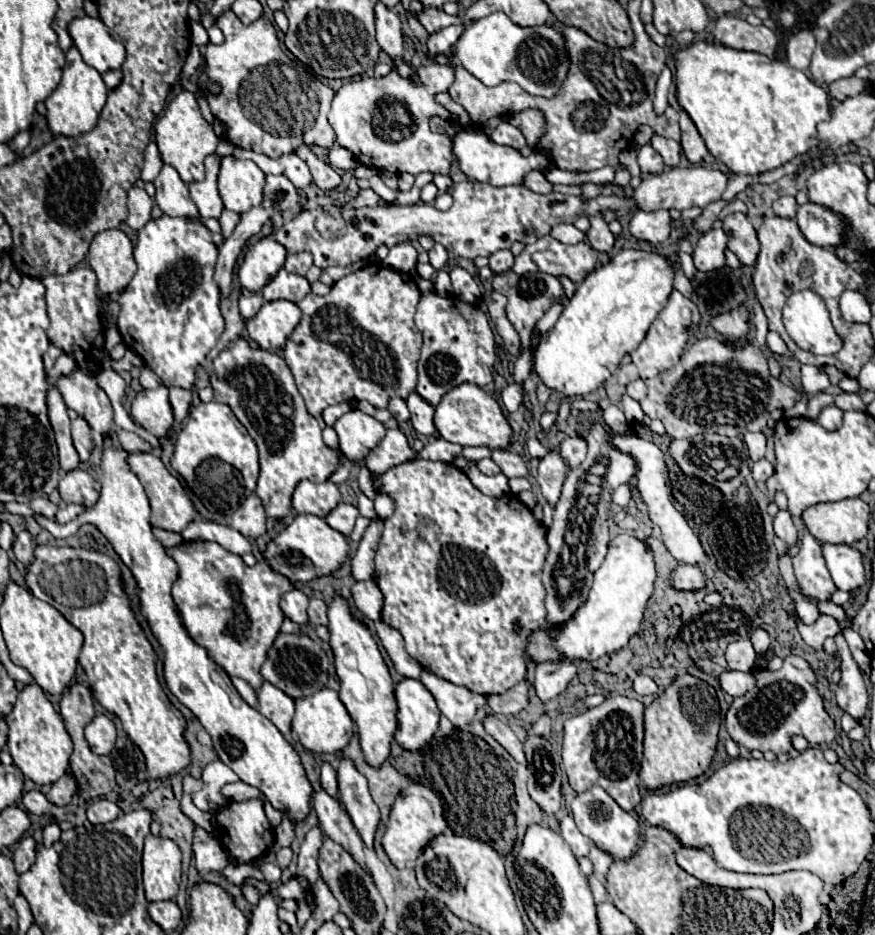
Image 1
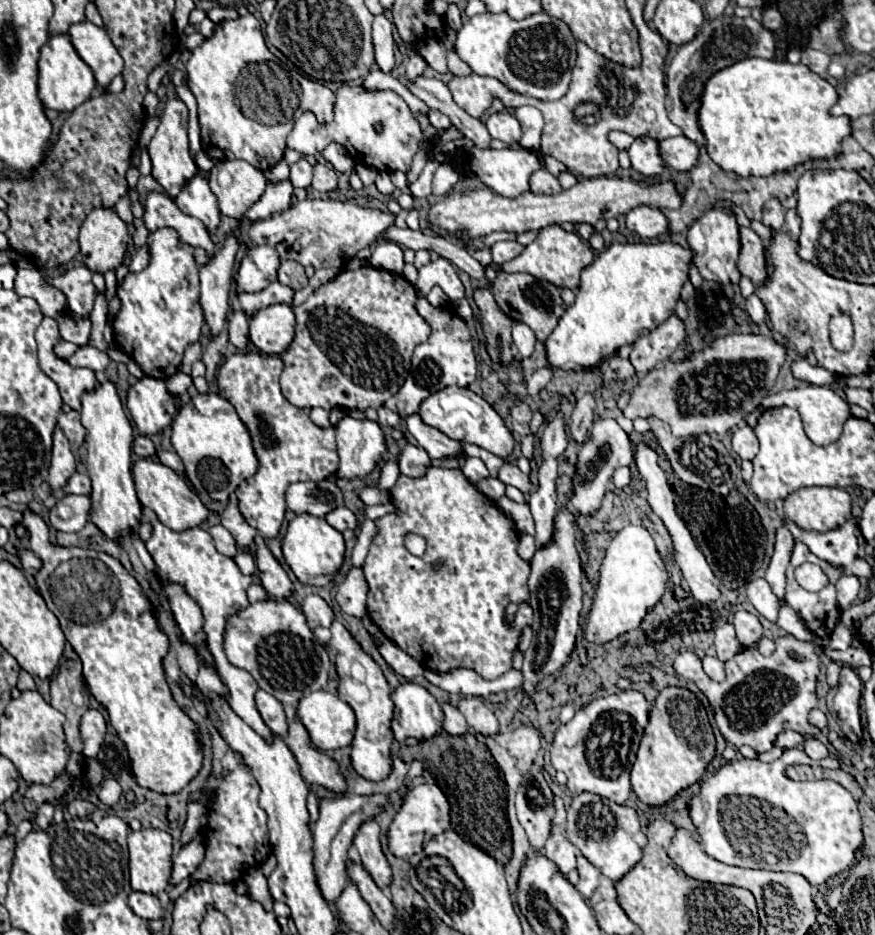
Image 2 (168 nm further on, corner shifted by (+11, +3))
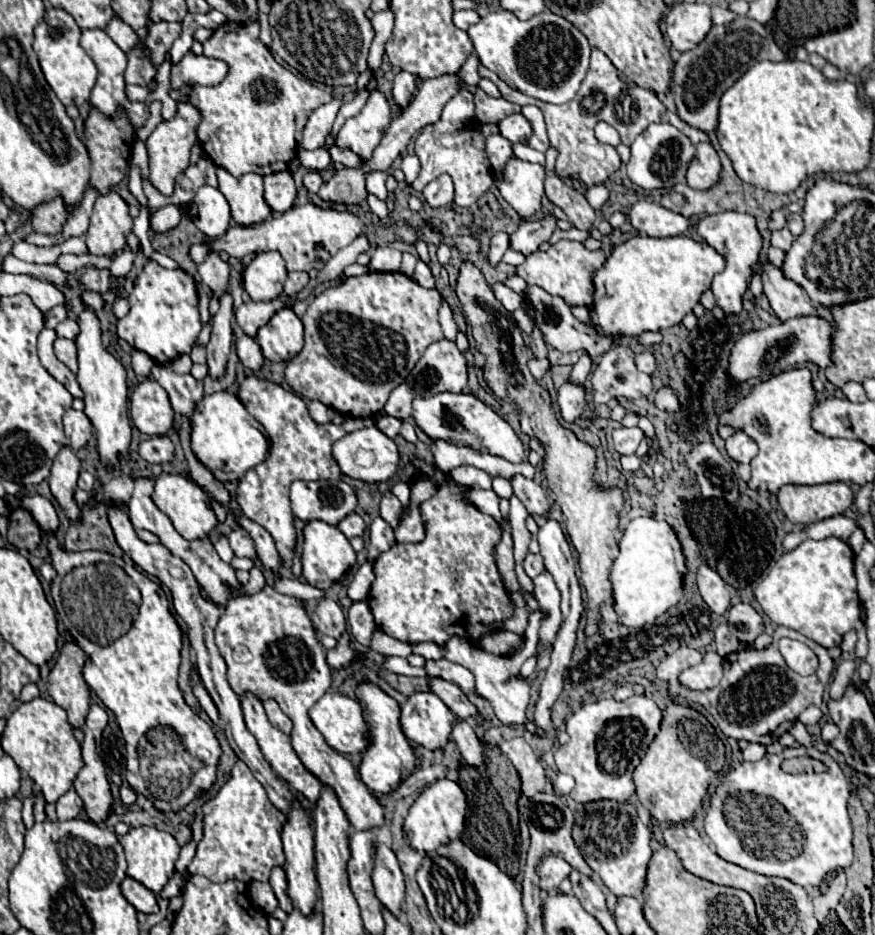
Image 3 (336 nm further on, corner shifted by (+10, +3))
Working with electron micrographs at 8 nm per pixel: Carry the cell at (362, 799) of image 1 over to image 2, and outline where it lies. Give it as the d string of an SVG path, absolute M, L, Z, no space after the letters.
M367 820L361 824L361 832L353 838L353 846L359 850L361 862L377 886L385 886L391 882L391 868L381 852L379 842L379 824L375 820Z

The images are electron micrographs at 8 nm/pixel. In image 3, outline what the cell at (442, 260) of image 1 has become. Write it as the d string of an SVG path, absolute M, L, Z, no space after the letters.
M418 260L418 264L416 264L416 270L414 270L414 276L412 276L420 286L424 286L424 288L434 288L436 284L434 284L434 276L432 276L432 272L430 272L430 268L422 262L422 260Z

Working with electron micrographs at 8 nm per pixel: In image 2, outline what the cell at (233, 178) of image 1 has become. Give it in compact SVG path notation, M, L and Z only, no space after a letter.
M221 160L209 172L211 192L217 196L221 214L241 218L267 188L261 170L245 160Z

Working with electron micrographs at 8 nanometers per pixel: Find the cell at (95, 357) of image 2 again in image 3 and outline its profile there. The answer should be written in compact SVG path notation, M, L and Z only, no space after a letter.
M58 338L54 342L54 352L62 364L66 364L74 374L78 372L78 362L76 362L76 344L66 338Z

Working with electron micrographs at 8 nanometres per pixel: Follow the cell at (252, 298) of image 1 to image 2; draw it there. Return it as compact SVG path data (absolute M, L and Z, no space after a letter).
M235 308L233 314L229 316L229 342L235 348L245 350L247 332L249 332L249 318L247 318L247 314L241 308Z

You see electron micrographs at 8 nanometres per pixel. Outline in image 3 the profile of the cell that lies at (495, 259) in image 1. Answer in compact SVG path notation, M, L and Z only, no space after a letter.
M550 212L542 214L542 218L536 220L524 220L520 228L510 236L510 248L528 256L536 252L542 242L548 242L554 230L556 230L556 216Z

